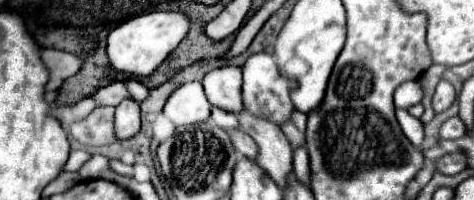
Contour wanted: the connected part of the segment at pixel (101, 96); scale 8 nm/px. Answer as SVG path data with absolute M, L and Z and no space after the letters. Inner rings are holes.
M112 82L112 84L108 84L108 86L98 88L90 98L96 100L98 106L110 105L116 107L126 96L128 96L128 92L126 92L124 84L122 84L122 82Z

